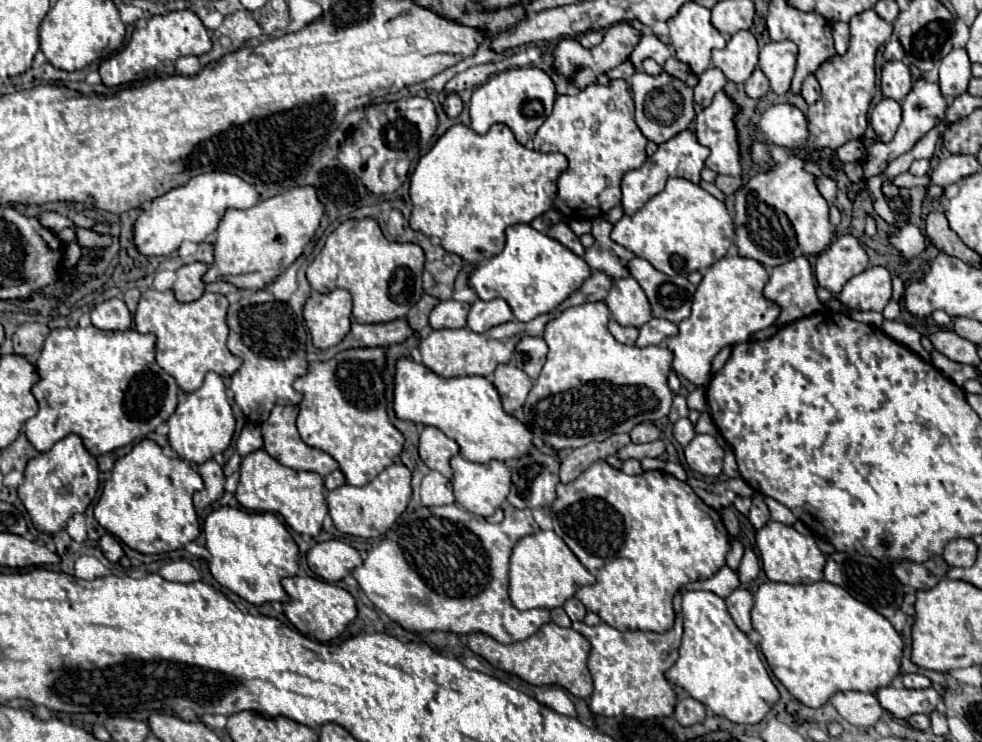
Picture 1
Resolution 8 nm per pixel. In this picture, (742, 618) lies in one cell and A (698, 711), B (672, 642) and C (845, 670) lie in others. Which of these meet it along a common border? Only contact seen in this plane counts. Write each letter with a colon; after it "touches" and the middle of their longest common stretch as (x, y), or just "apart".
A: apart
B: apart
C: touches (751, 609)

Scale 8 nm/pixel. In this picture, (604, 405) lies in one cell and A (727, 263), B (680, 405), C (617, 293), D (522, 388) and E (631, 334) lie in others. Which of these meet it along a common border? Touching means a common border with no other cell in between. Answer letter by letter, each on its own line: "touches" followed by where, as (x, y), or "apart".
A: touches (671, 355)
B: touches (671, 405)
C: touches (608, 308)
D: touches (527, 395)
E: touches (614, 336)

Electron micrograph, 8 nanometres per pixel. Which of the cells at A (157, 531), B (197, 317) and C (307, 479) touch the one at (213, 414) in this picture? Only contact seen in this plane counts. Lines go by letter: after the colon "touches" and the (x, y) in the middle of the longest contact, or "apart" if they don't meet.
A: touches (180, 457)
B: touches (204, 378)
C: apart

